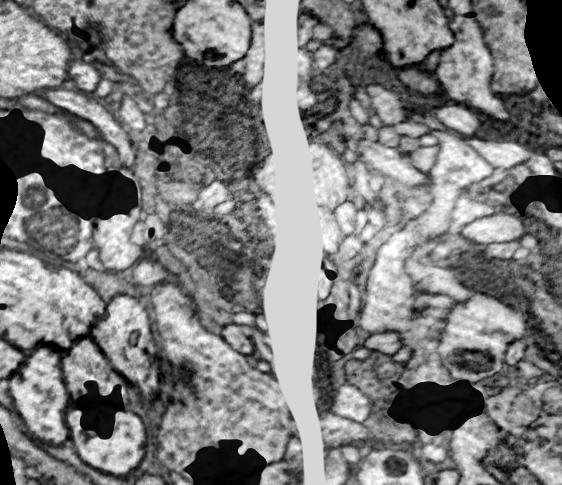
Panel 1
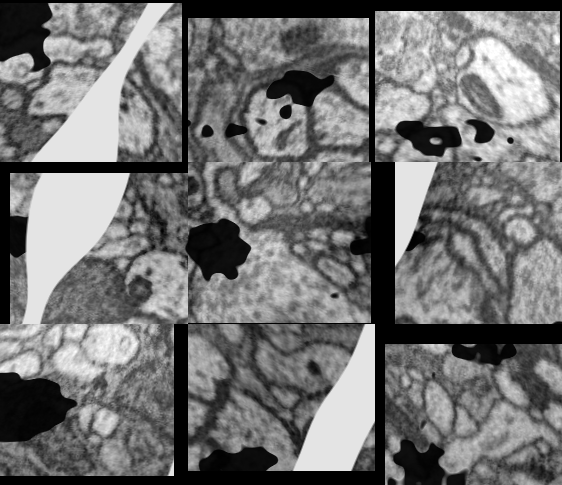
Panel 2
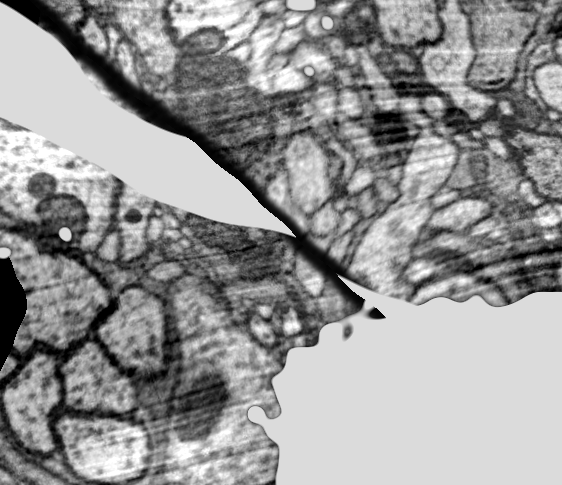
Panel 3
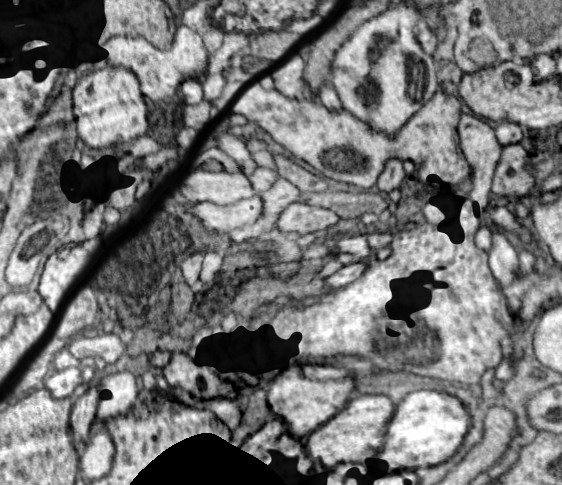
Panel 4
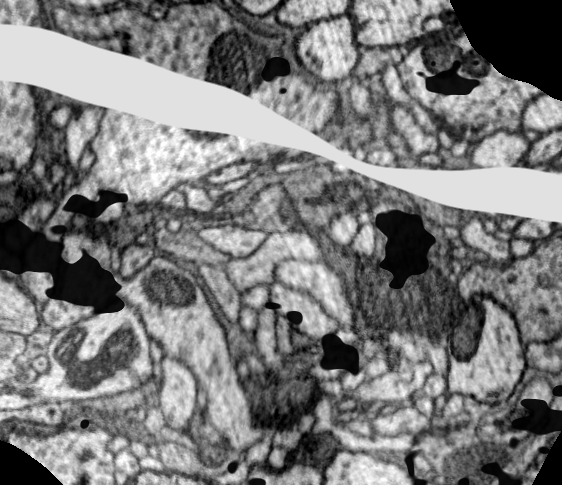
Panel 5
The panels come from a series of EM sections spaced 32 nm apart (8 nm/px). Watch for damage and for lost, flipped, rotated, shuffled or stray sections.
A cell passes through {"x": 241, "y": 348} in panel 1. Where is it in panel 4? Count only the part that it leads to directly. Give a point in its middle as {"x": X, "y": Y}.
{"x": 346, "y": 276}

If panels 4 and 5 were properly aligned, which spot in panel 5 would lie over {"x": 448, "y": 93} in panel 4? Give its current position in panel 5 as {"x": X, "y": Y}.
{"x": 47, "y": 324}

